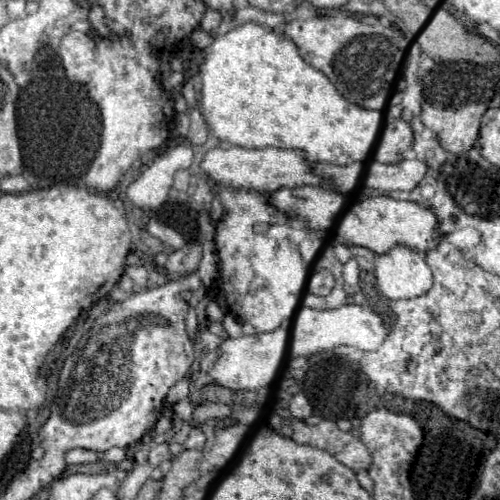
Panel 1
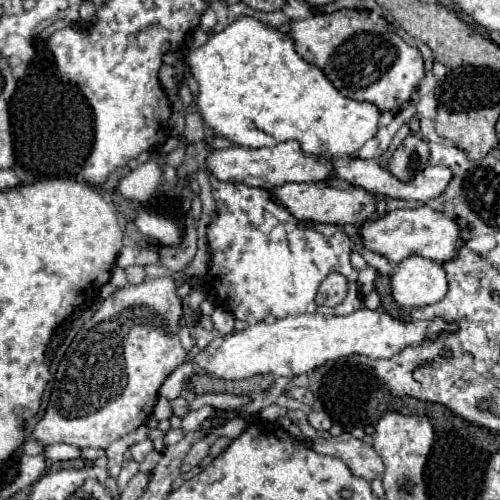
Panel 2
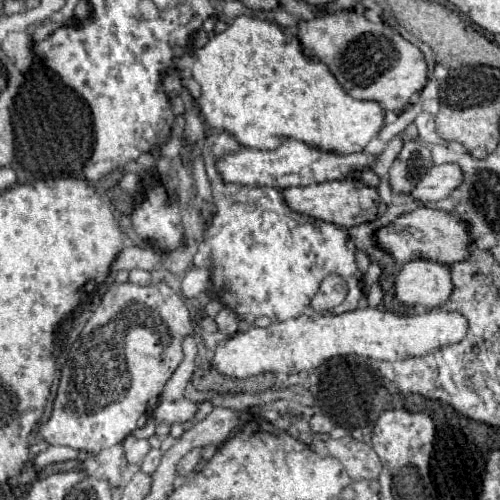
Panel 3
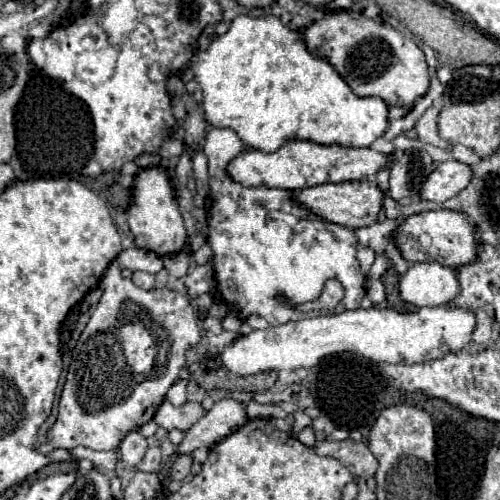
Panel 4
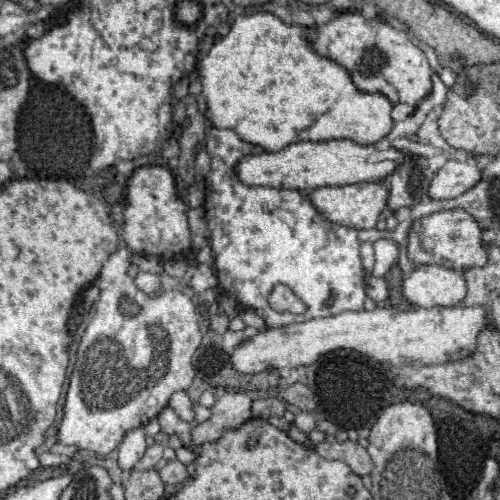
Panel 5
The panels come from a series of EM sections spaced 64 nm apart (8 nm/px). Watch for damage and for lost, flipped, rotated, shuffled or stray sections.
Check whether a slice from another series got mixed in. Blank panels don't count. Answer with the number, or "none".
none

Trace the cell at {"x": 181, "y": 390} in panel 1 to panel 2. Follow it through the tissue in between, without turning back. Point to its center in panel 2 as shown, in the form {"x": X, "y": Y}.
{"x": 172, "y": 387}

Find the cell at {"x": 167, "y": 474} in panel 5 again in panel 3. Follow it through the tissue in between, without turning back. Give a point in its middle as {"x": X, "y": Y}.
{"x": 188, "y": 464}

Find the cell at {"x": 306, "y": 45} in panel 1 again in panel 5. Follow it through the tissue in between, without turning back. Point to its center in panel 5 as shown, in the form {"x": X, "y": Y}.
{"x": 379, "y": 60}

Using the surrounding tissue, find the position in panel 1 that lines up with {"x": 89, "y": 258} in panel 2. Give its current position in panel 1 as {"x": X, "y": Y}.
{"x": 97, "y": 262}

